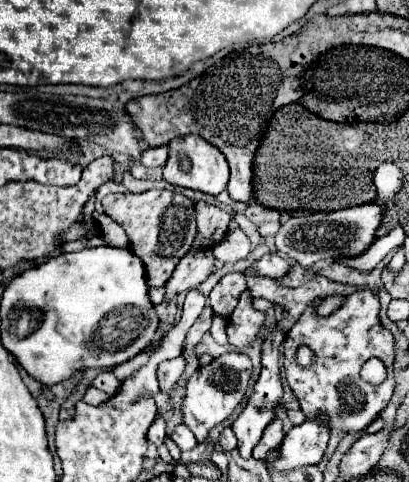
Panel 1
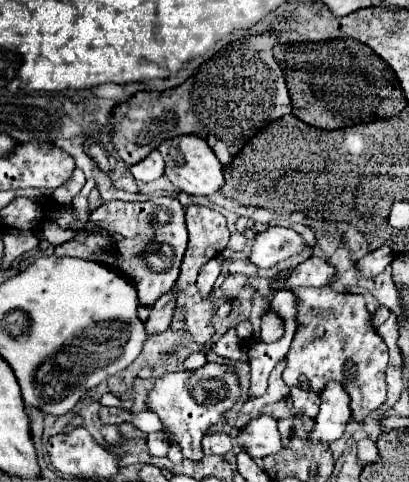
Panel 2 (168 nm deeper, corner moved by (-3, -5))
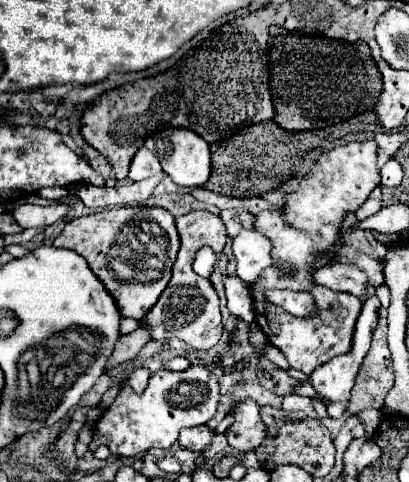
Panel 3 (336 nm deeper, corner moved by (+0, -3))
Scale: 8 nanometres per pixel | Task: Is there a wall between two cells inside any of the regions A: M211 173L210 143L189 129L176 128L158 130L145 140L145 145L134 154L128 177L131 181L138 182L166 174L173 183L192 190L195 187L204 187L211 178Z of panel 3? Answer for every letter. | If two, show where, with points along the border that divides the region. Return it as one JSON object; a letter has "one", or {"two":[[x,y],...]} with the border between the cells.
{"A":{"two":[[143,146],[158,159],[164,173]]}}

